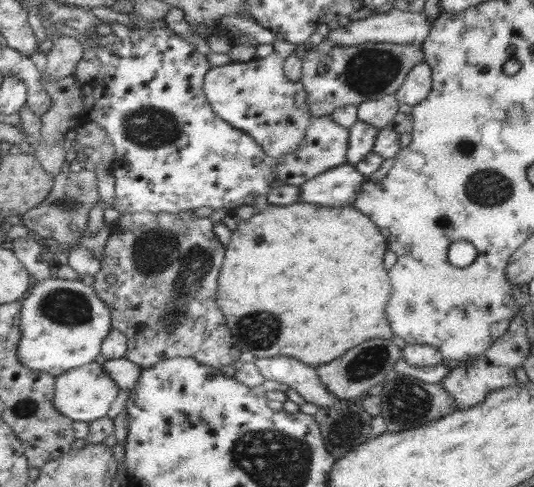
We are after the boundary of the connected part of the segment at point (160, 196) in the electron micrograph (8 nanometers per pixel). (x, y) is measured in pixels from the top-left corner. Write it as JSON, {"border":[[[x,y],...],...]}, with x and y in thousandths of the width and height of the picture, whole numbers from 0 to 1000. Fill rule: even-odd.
{"border":[[[307,49],[288,51],[281,62],[272,62],[270,55],[245,62],[240,76],[219,78],[195,97],[165,99],[159,105],[157,117],[148,125],[137,152],[144,162],[144,177],[155,183],[159,203],[159,218],[148,234],[148,246],[150,255],[182,253],[187,257],[189,263],[200,269],[217,306],[215,329],[204,345],[206,355],[215,366],[212,415],[215,431],[227,437],[279,433],[333,439],[333,435],[345,435],[345,431],[369,431],[369,427],[390,423],[401,431],[419,427],[431,437],[440,437],[451,423],[466,421],[493,429],[502,419],[504,396],[513,388],[507,374],[521,370],[521,329],[498,314],[466,273],[440,263],[434,255],[429,255],[429,248],[406,238],[382,187],[386,154],[395,138],[388,113],[382,115],[369,107],[369,99],[361,90],[350,88],[335,70],[328,70],[320,57]]]}

